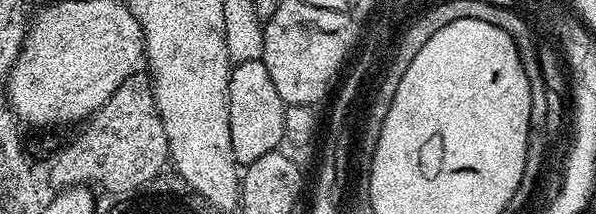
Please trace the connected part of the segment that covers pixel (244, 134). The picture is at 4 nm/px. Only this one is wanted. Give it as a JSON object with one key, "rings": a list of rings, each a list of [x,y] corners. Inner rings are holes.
{"rings":[[[261,60],[232,66],[229,74],[229,122],[231,147],[238,166],[255,163],[255,159],[274,152],[284,142],[285,106],[284,99],[279,91],[275,91],[275,83],[271,83],[271,75],[267,75],[267,67]]]}

